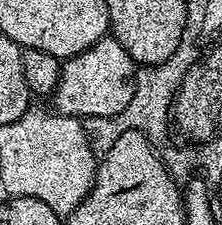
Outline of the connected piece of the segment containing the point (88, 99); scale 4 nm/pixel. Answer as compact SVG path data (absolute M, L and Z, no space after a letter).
M105 36L85 52L74 54L61 65L61 76L53 95L54 109L60 115L86 120L88 118L115 117L124 111L133 99L137 81L137 64L124 55L114 36Z

